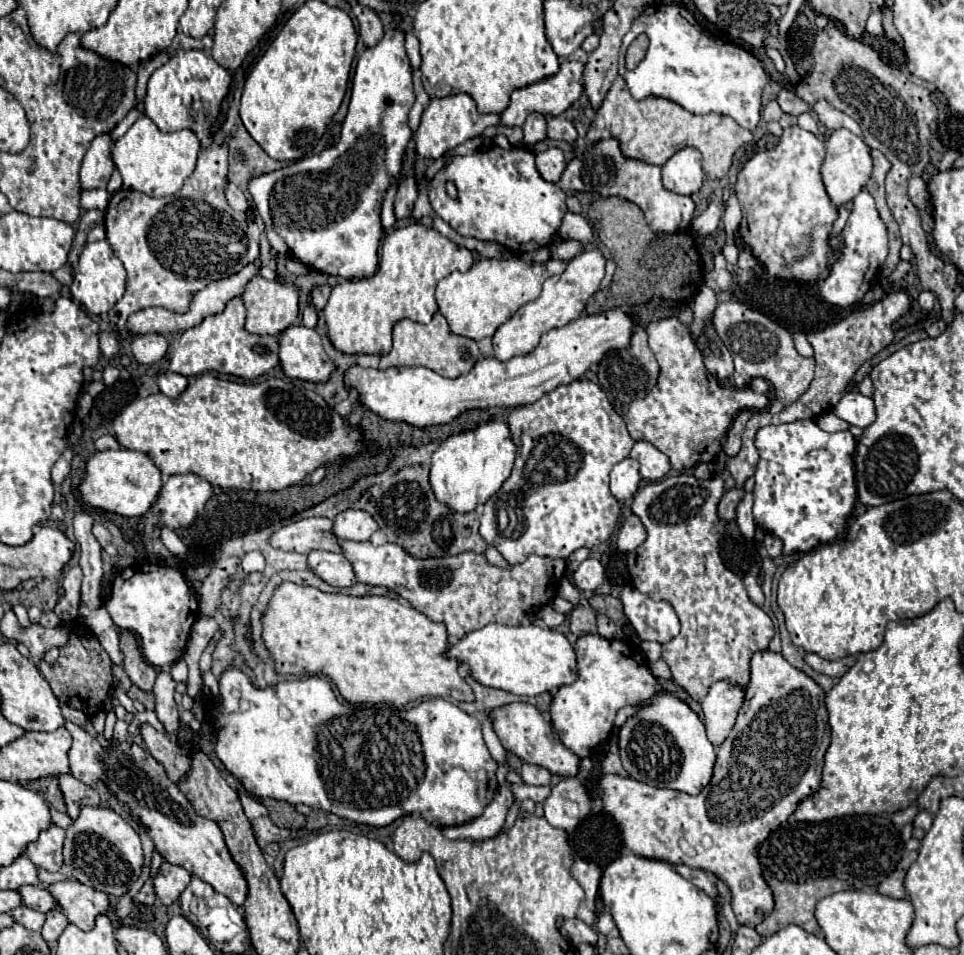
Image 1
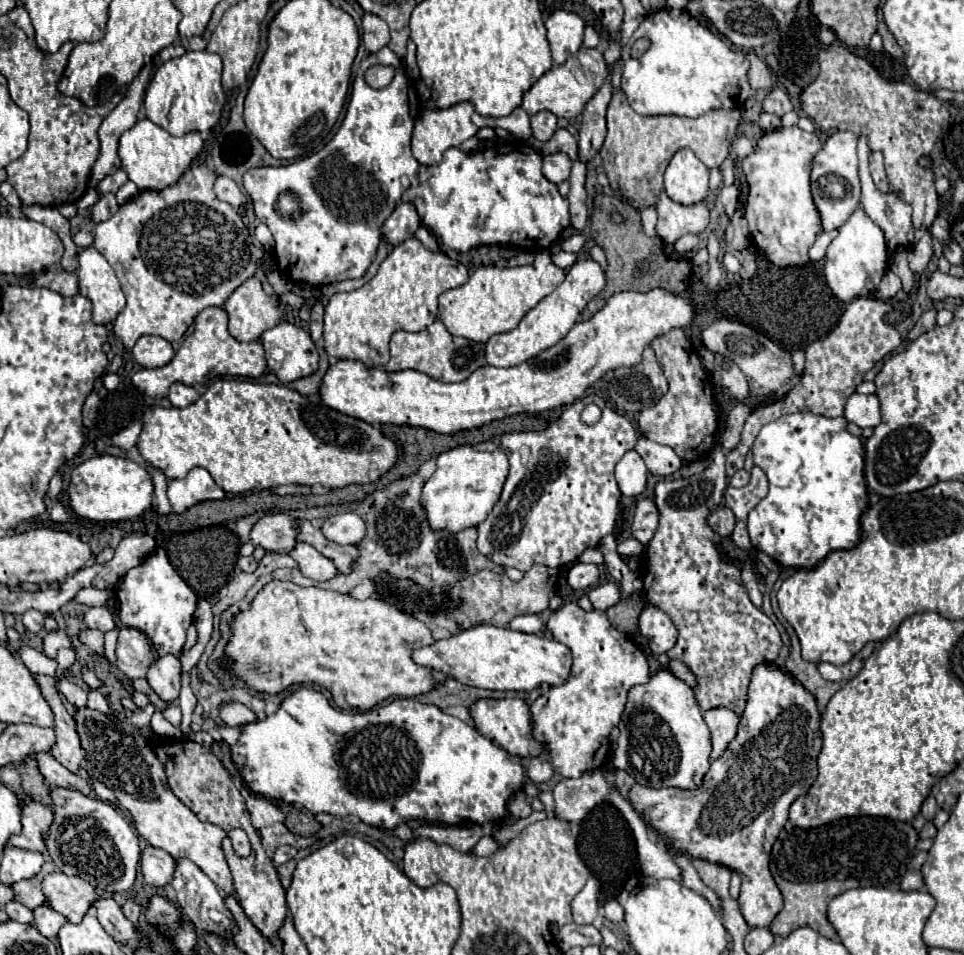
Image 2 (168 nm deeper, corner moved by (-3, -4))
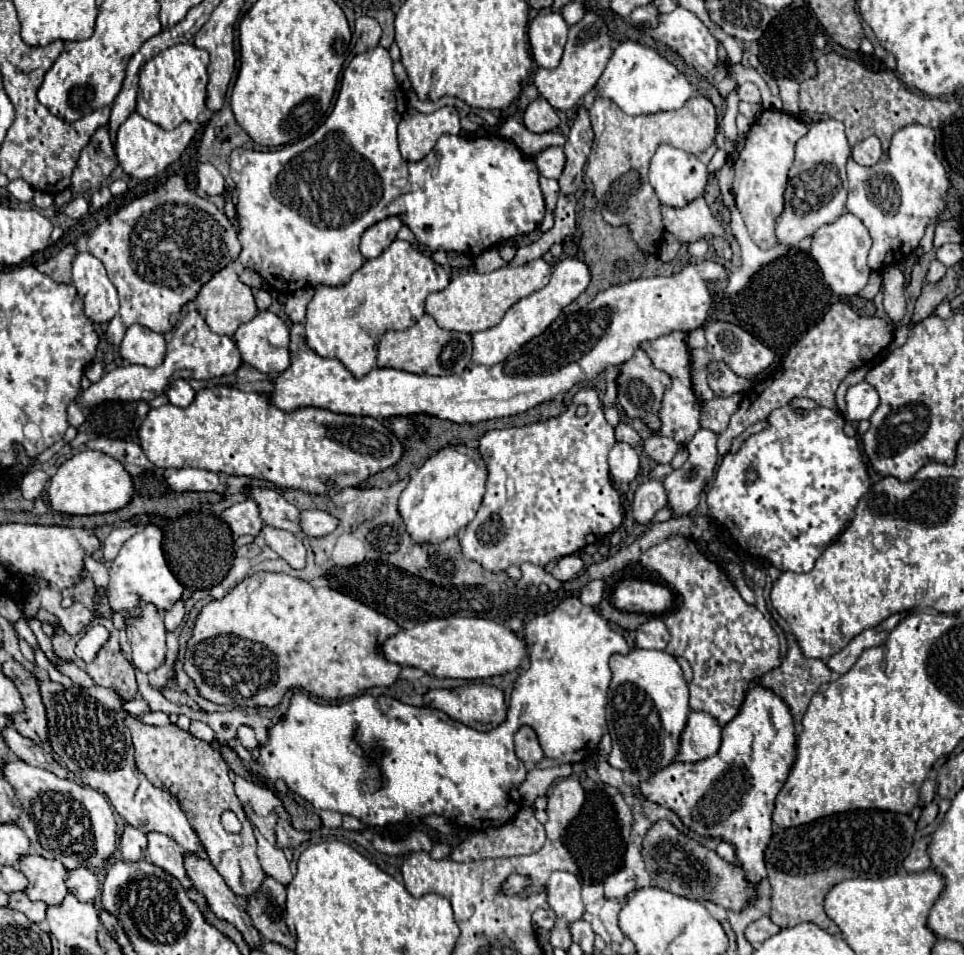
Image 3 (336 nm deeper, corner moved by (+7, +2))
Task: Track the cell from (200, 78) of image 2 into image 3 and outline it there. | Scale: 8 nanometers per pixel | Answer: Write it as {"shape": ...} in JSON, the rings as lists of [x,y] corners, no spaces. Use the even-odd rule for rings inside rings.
{"shape":[[[178,44],[146,62],[140,72],[140,92],[136,96],[136,112],[150,122],[172,130],[182,122],[196,122],[198,114],[206,108],[208,84],[208,52],[192,44]]]}

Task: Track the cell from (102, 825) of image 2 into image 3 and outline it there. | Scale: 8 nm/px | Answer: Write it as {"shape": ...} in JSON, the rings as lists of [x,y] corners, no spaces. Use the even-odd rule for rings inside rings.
{"shape":[[[20,758],[6,760],[2,776],[18,794],[18,826],[30,838],[32,852],[60,860],[68,870],[78,866],[104,868],[106,860],[116,850],[116,820],[108,800],[100,792],[70,778],[58,778],[56,774],[30,766]]]}

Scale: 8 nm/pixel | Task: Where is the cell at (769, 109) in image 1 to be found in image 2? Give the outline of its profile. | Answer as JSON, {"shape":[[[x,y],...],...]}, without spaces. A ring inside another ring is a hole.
{"shape":[[[748,54],[748,60],[750,60],[750,74],[748,74],[750,84],[754,88],[764,88],[764,90],[772,92],[774,82],[772,82],[772,76],[770,76],[766,62],[762,62],[756,54]]]}

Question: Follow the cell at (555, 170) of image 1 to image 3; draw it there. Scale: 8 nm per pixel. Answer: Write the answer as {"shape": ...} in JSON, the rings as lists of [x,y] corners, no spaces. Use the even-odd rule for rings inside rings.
{"shape":[[[560,146],[546,148],[544,152],[540,152],[536,156],[536,166],[538,166],[540,174],[546,178],[554,178],[554,180],[560,178],[562,170],[564,170],[564,162],[566,162],[566,156]]]}

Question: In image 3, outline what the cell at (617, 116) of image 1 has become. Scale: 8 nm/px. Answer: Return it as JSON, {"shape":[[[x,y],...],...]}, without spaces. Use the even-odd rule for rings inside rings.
{"shape":[[[692,96],[680,110],[648,116],[628,116],[612,100],[596,98],[588,110],[594,144],[586,162],[586,176],[594,184],[594,196],[604,220],[612,226],[628,226],[638,248],[652,256],[664,236],[660,200],[648,182],[648,164],[660,144],[670,144],[690,154],[702,154],[716,136],[716,112],[706,96]]]}

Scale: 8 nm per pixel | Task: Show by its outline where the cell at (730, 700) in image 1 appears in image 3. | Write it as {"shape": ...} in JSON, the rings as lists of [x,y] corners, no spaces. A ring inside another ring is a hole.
{"shape":[[[690,712],[674,760],[690,764],[714,756],[720,748],[720,730],[720,724],[712,716],[704,712]]]}

